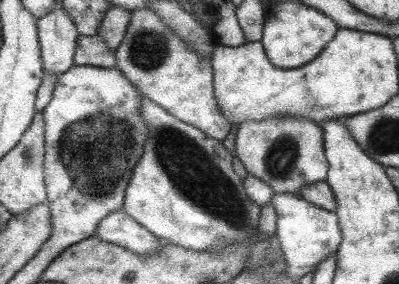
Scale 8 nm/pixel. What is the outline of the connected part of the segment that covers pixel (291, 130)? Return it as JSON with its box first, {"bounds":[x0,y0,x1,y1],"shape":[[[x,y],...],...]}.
{"bounds":[235,117,329,194],"shape":[[[274,117],[240,123],[235,139],[238,159],[247,173],[263,181],[275,193],[296,194],[311,183],[328,177],[329,160],[324,148],[325,132],[317,121],[303,117]]]}

